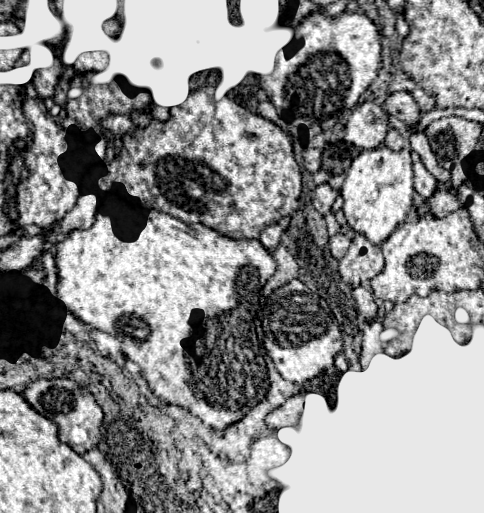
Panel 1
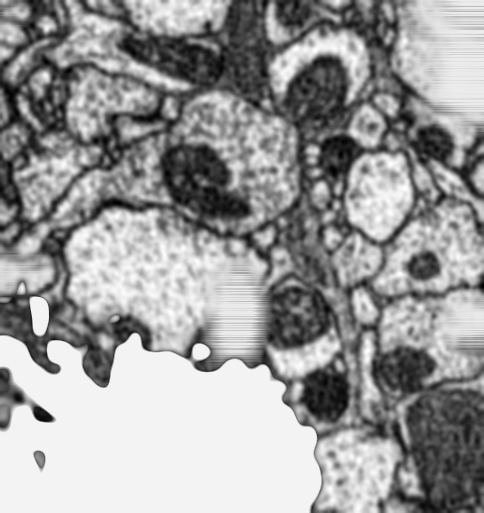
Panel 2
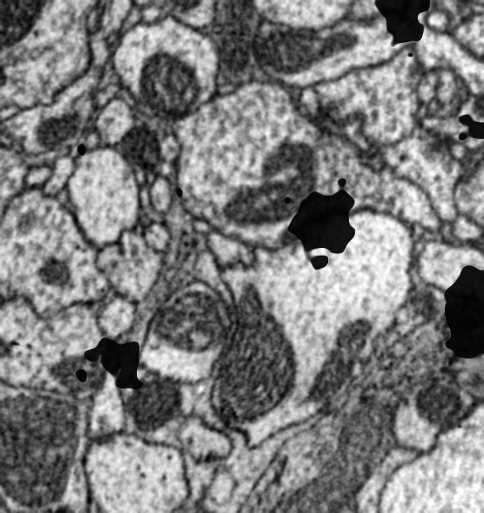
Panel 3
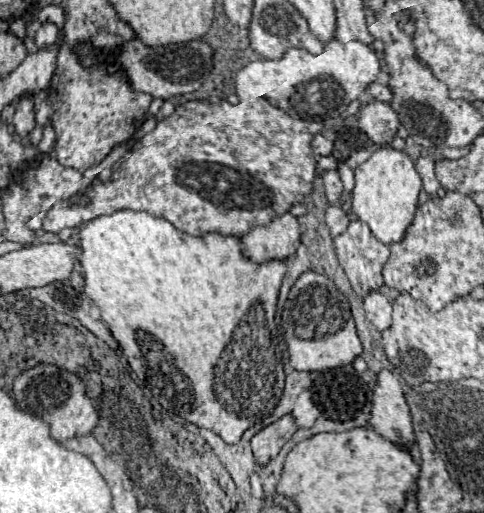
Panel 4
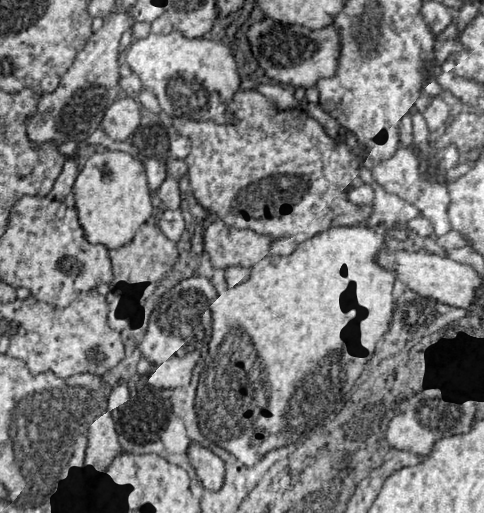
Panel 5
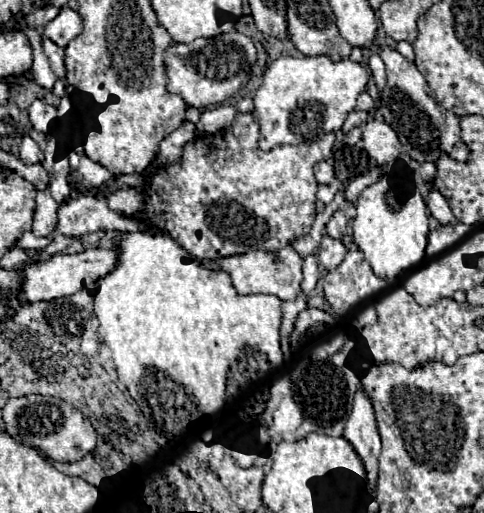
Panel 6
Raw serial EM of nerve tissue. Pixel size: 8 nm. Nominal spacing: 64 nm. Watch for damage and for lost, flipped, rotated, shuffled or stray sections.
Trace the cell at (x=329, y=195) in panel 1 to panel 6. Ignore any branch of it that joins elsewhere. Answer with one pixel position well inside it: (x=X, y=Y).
(x=335, y=228)

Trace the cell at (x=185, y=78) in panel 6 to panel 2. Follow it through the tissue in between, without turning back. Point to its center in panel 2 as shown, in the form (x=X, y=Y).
(x=174, y=66)

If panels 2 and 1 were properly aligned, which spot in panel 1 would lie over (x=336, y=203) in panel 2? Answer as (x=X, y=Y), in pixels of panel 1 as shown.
(x=339, y=209)

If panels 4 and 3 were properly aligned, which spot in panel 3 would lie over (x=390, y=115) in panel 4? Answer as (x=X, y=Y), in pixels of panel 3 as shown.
(x=103, y=115)

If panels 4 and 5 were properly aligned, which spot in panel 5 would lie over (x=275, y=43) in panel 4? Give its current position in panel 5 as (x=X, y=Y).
(x=195, y=21)

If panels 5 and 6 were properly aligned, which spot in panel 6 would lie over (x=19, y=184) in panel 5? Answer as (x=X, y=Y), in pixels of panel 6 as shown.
(x=483, y=207)

